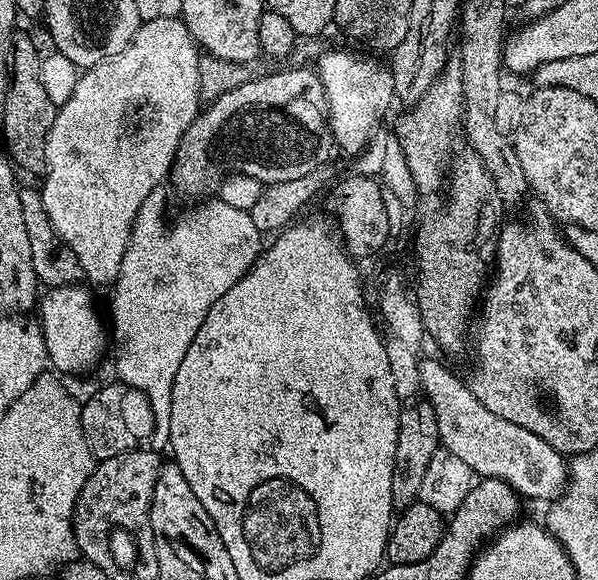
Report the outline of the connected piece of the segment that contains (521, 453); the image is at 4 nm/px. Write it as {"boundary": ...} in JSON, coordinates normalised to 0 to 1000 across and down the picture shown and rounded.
{"boundary":[[[709,616],[701,628],[706,684],[721,698],[731,717],[731,738],[739,774],[758,779],[758,786],[784,800],[789,819],[801,824],[829,824],[851,834],[861,850],[881,859],[903,859],[908,869],[935,857],[952,829],[952,797],[933,783],[905,752],[858,731],[858,724],[838,724],[811,703],[798,683],[791,683],[786,664],[774,660],[727,617]]]}

